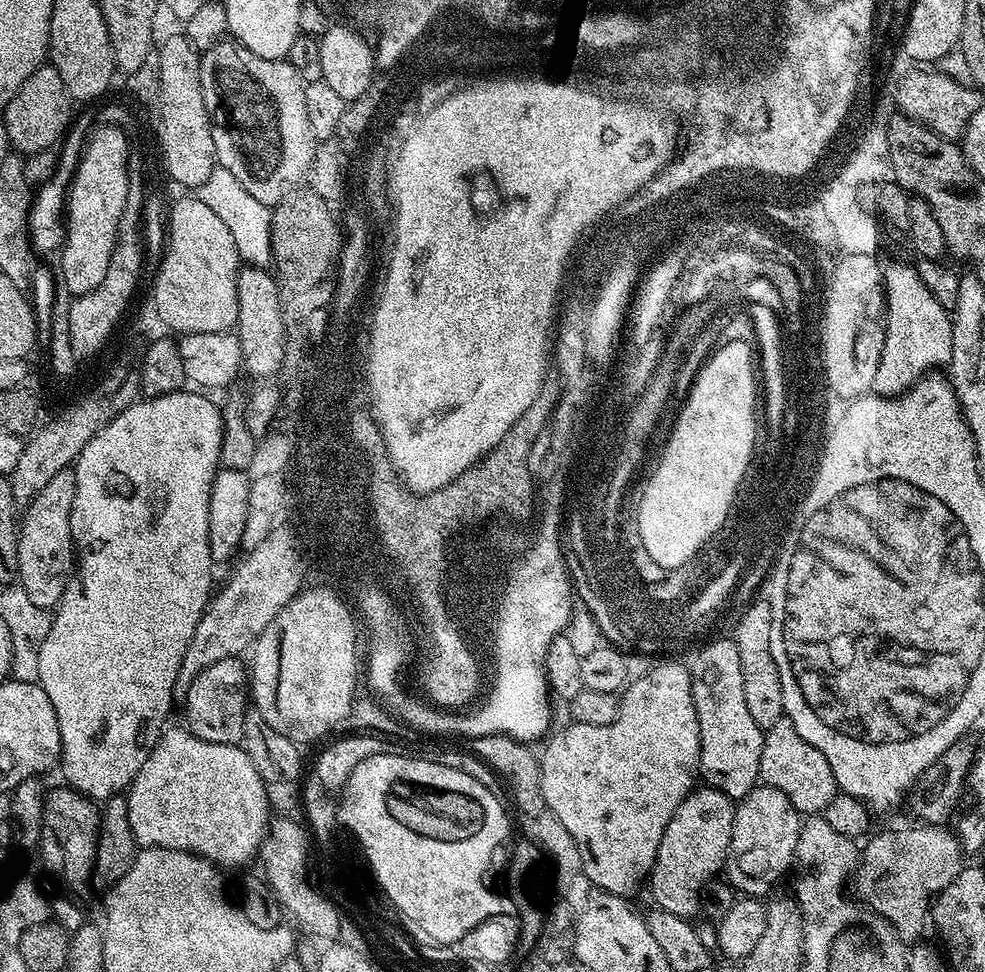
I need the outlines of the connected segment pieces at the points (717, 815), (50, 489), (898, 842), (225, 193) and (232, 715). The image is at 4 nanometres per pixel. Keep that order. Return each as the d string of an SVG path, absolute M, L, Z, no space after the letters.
M707 786L697 787L682 802L682 806L674 810L674 818L670 818L666 834L662 834L650 873L655 907L685 918L695 917L699 908L701 911L702 897L714 880L712 875L716 871L719 873L728 859L735 817L736 804L732 797L722 794L722 790Z
M71 467L62 469L23 509L18 524L19 587L30 594L30 602L39 608L55 609L69 591L68 579L74 576L74 545L70 530L70 514L74 506L76 473Z
M920 822L917 825L917 828L900 828L897 832L878 833L865 848L863 845L854 873L854 888L856 884L857 892L855 895L887 918L900 935L901 940L905 942L916 942L923 937L920 935L924 932L924 924L926 928L929 923L934 897L947 884L954 882L954 878L966 864L966 857L960 851L955 831L939 824Z
M224 167L217 168L203 186L196 190L197 199L206 203L218 218L229 227L234 237L235 248L243 263L253 267L267 267L271 263L272 239L269 238L271 228L271 209L260 202Z
M231 656L222 662L214 662L198 678L194 678L191 684L187 685L188 698L184 702L184 716L186 727L189 732L206 742L218 742L219 744L240 744L244 738L244 719L250 707L250 672L243 659Z

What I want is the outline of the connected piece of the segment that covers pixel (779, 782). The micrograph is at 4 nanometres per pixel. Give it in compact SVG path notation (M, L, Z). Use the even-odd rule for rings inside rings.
M784 715L767 728L762 742L762 758L760 759L760 784L774 786L774 790L782 790L786 798L802 814L820 814L830 806L832 799L838 795L836 779L830 770L830 762L822 758L822 750L814 750L798 730Z

